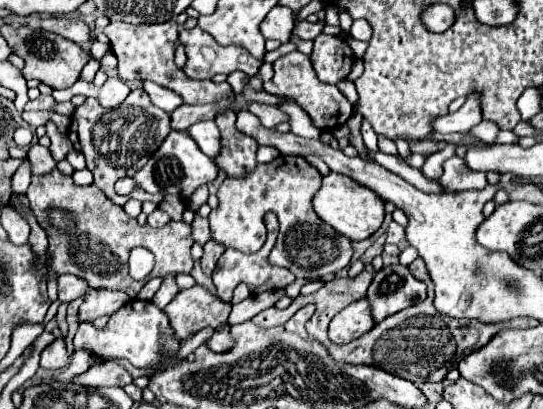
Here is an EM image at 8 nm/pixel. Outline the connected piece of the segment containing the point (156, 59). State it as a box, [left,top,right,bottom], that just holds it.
[104,20,236,104]

